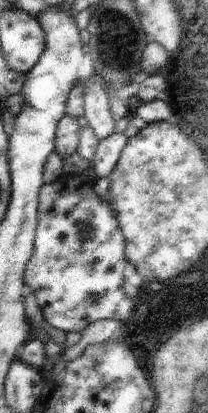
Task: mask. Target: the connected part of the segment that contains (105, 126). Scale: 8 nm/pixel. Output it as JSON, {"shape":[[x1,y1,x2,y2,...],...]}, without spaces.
{"shape":[[92,79,84,83,84,117,100,141,114,133,116,121,110,117,108,95]]}

